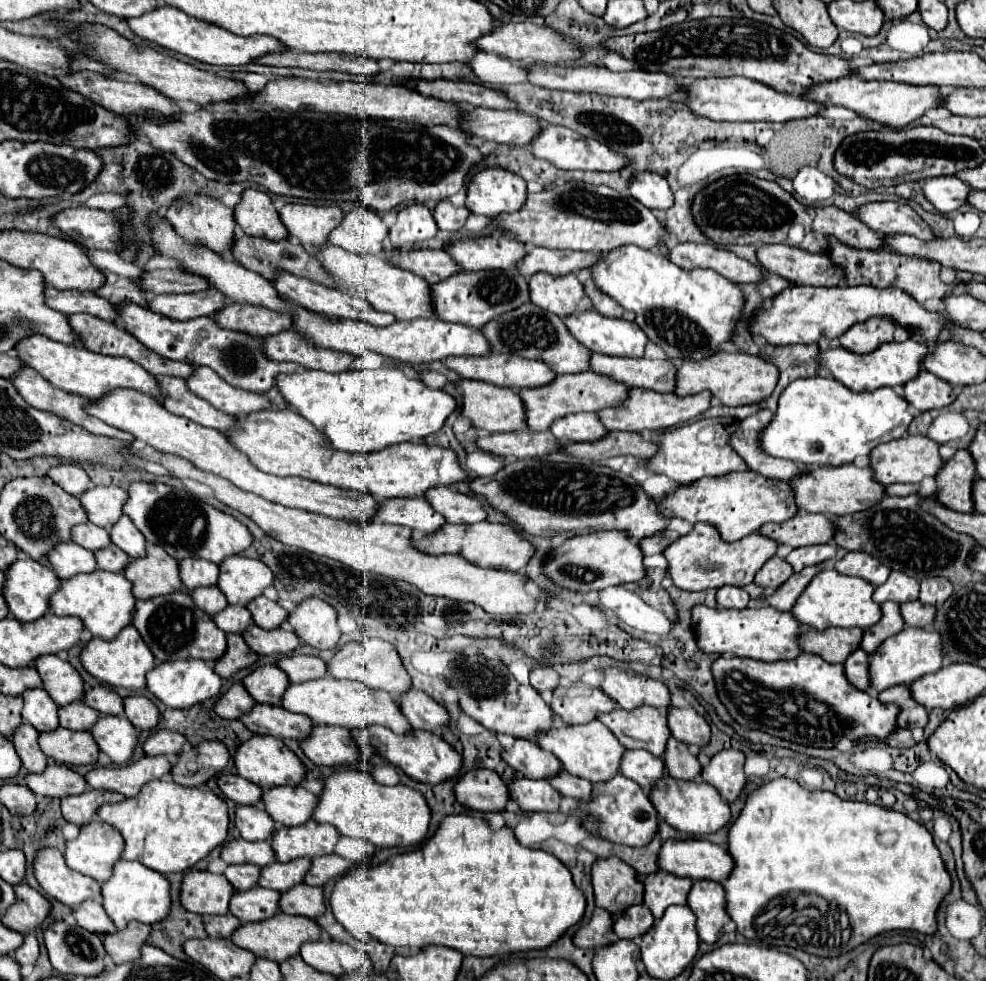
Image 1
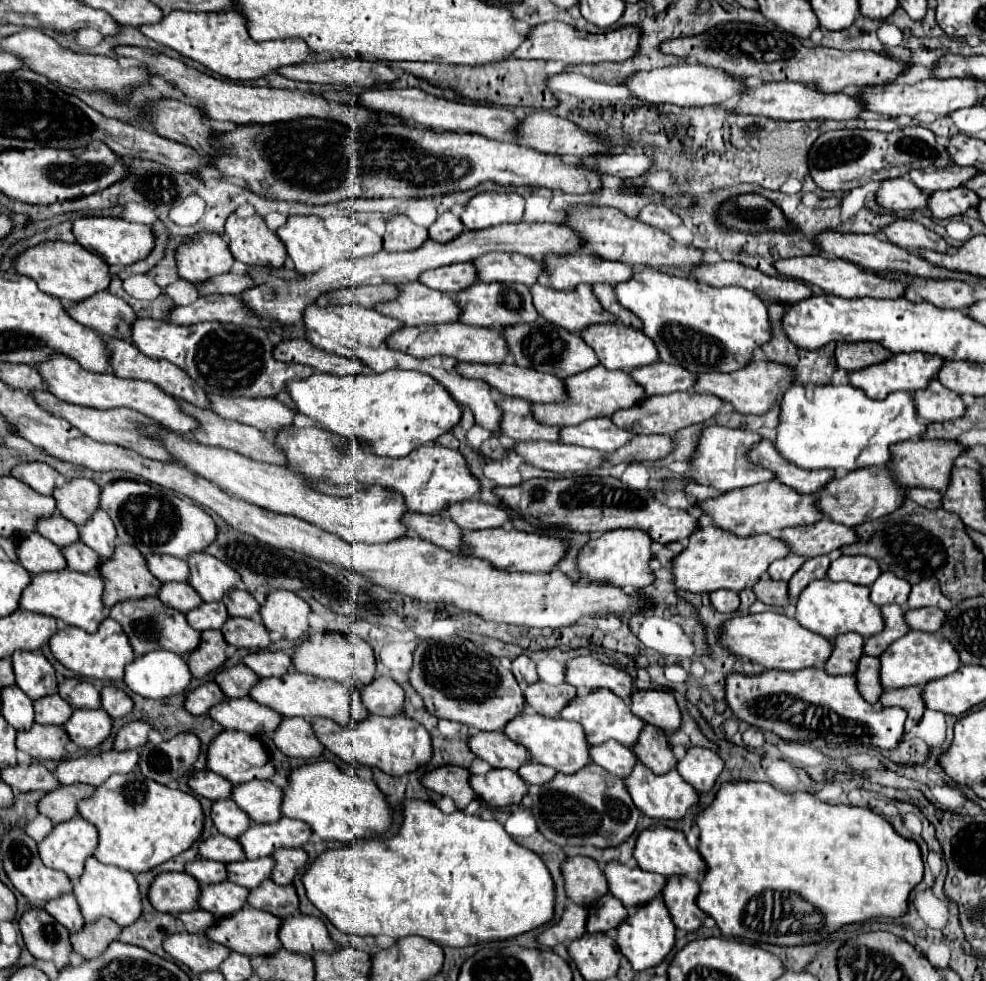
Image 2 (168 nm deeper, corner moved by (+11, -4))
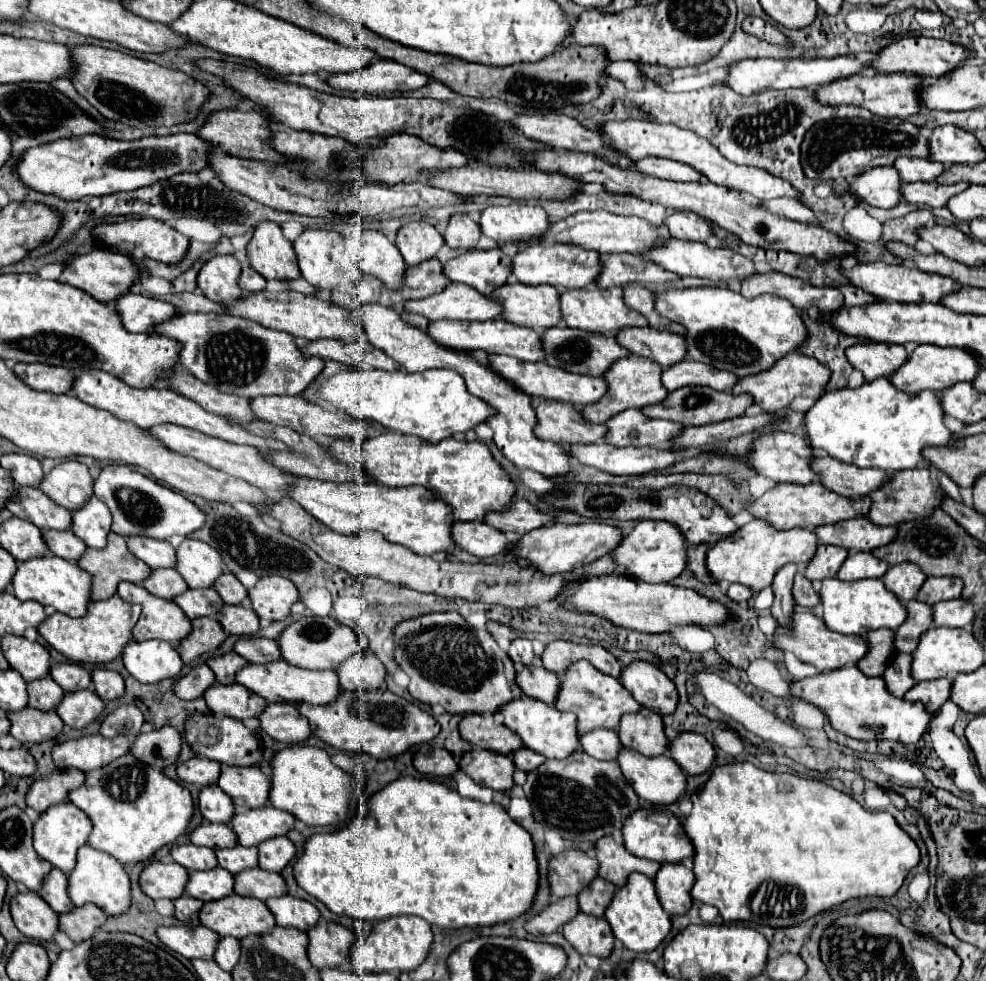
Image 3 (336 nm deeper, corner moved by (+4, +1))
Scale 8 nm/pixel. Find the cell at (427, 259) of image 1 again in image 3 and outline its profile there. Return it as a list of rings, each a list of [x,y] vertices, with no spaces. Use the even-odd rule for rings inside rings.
[[[474,249],[444,263],[444,275],[450,281],[478,289],[482,295],[492,295],[494,289],[508,283],[512,275],[512,259],[502,249]]]

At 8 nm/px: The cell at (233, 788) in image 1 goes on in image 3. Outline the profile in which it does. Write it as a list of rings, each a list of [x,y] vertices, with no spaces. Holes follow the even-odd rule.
[[[192,757],[188,761],[178,761],[176,763],[176,775],[182,781],[194,783],[194,785],[208,785],[216,783],[220,777],[220,763],[208,761],[204,757]]]

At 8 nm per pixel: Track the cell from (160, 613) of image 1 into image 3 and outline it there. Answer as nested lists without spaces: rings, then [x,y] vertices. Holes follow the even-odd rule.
[[[126,581],[118,585],[118,595],[128,603],[142,605],[142,615],[132,629],[136,641],[160,639],[176,645],[190,633],[190,619],[174,601],[156,599],[142,585]]]

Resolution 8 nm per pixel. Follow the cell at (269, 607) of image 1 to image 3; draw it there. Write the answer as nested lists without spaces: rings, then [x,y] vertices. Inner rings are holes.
[[[224,571],[214,581],[214,589],[222,597],[222,601],[228,603],[228,605],[240,605],[248,597],[248,591],[244,589],[244,585],[230,571]]]

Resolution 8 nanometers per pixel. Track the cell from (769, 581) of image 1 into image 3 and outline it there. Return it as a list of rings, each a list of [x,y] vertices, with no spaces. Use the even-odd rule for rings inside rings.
[[[796,573],[792,593],[794,593],[796,605],[800,605],[800,607],[816,607],[820,603],[820,593],[814,591],[812,581],[808,581],[802,573]]]

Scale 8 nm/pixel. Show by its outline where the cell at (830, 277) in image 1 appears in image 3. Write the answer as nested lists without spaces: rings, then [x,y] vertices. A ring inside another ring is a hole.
[[[856,263],[852,269],[842,269],[842,273],[860,289],[884,299],[900,303],[940,303],[946,295],[958,291],[958,283],[950,277],[924,273],[918,269],[908,269],[904,265],[886,265],[886,263]]]

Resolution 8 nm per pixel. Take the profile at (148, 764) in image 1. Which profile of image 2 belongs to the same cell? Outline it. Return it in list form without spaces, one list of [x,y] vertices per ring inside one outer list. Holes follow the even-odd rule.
[[[125,750],[125,752],[103,752],[103,754],[89,754],[75,760],[63,760],[55,776],[61,784],[89,784],[89,786],[101,786],[111,774],[129,774],[137,768],[139,752],[137,750]]]

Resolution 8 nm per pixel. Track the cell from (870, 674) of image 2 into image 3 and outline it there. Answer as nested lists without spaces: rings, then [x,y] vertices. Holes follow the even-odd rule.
[[[896,653],[882,677],[892,695],[904,697],[904,693],[916,685],[916,681],[912,681],[912,655]]]

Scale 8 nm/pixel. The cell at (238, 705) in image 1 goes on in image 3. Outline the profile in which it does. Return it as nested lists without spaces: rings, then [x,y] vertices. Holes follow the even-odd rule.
[[[200,663],[200,665],[194,665],[190,669],[190,673],[186,673],[184,677],[180,677],[174,685],[172,685],[172,691],[174,695],[178,695],[180,699],[196,699],[196,697],[202,697],[204,691],[214,685],[216,679],[214,679],[214,673],[210,671],[208,665]]]

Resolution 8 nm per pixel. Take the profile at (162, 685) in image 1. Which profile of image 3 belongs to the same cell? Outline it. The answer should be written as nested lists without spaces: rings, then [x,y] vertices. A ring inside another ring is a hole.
[[[128,641],[122,651],[124,667],[140,683],[158,683],[176,677],[182,669],[182,659],[166,641]]]

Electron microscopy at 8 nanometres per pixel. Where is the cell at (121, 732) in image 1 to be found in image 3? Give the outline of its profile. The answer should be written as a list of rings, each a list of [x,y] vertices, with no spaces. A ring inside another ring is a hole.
[[[92,689],[64,693],[64,695],[66,697],[62,697],[62,701],[56,705],[56,713],[60,715],[60,719],[66,725],[70,725],[74,729],[86,727],[104,711],[102,699]]]

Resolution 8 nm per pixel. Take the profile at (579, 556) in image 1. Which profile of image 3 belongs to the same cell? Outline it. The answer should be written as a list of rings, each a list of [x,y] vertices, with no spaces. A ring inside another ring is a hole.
[[[644,519],[634,527],[632,533],[628,533],[622,539],[622,543],[616,547],[612,557],[618,565],[622,565],[626,571],[634,573],[634,577],[640,581],[668,583],[668,581],[676,579],[686,567],[686,539],[680,533],[680,529],[676,529],[676,525],[672,525],[668,521],[664,523],[664,521]]]

